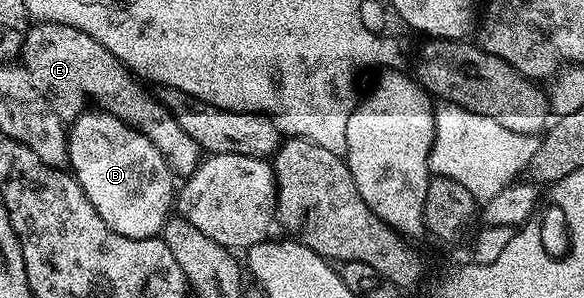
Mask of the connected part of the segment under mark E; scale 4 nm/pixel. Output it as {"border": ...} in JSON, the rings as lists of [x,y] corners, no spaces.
{"border":[[[34,22],[22,42],[20,62],[32,84],[47,97],[53,111],[64,123],[73,122],[83,113],[82,97],[91,98],[97,109],[106,110],[148,136],[148,140],[160,148],[175,175],[189,176],[198,167],[200,149],[196,140],[181,130],[168,108],[153,93],[150,95],[142,87],[145,85],[135,77],[130,67],[108,52],[108,48],[92,40],[88,32],[80,32],[80,28],[68,24]]]}

